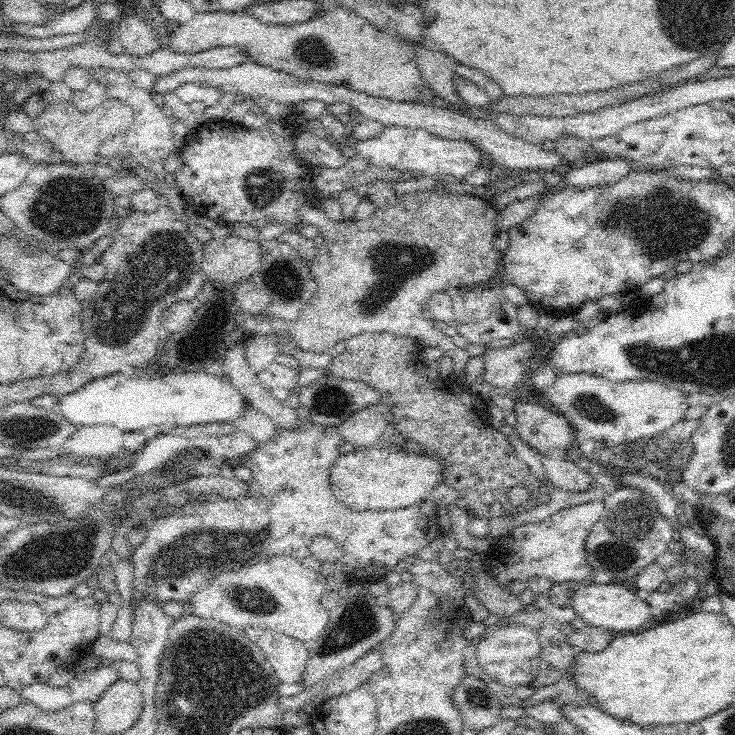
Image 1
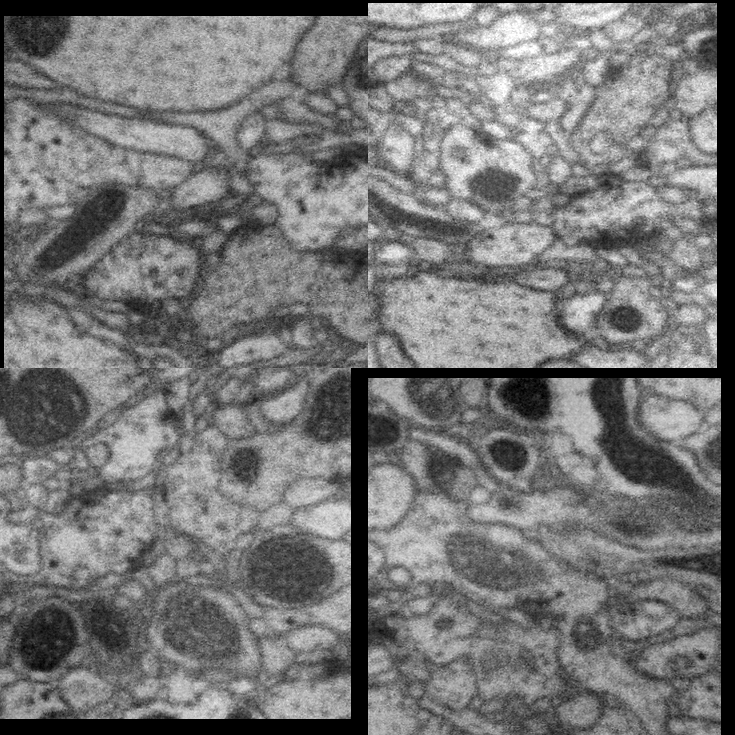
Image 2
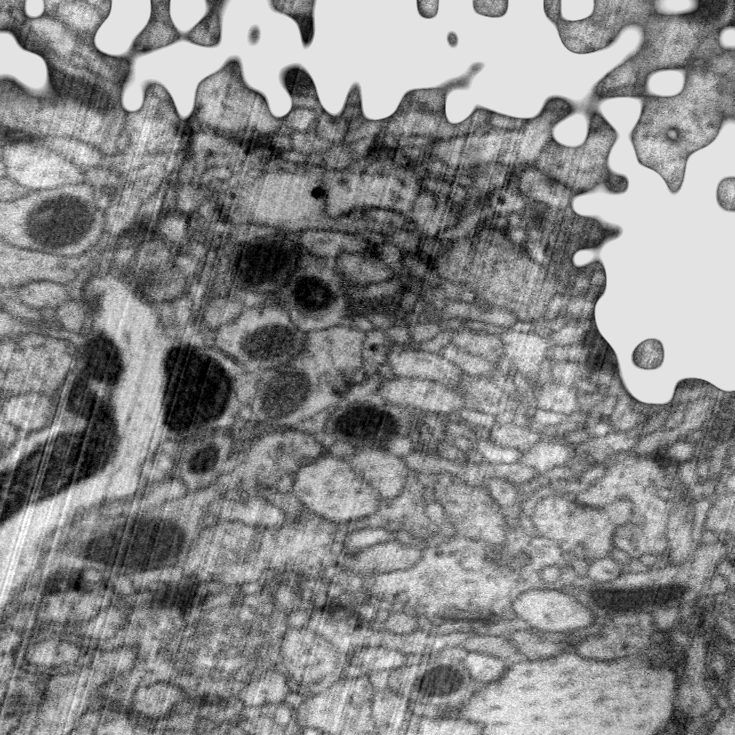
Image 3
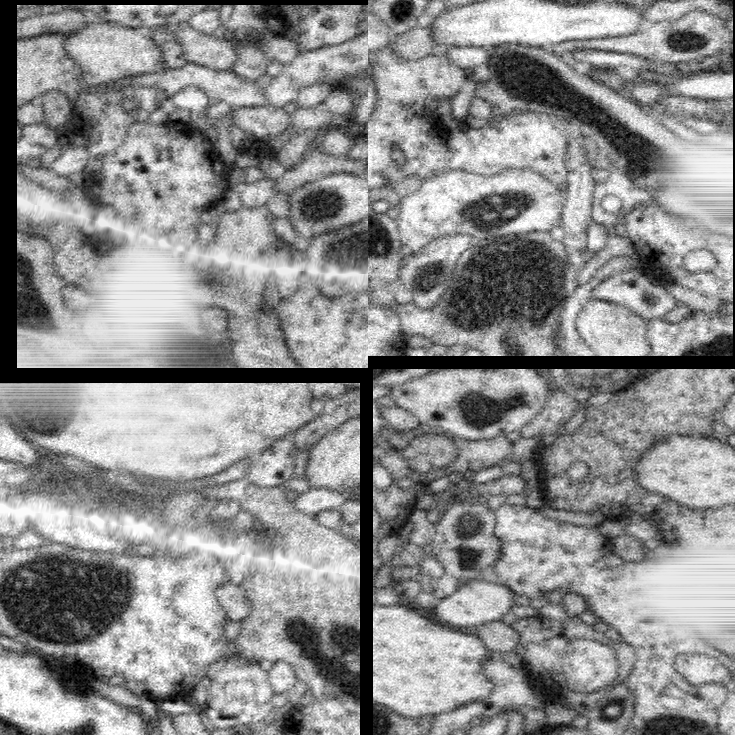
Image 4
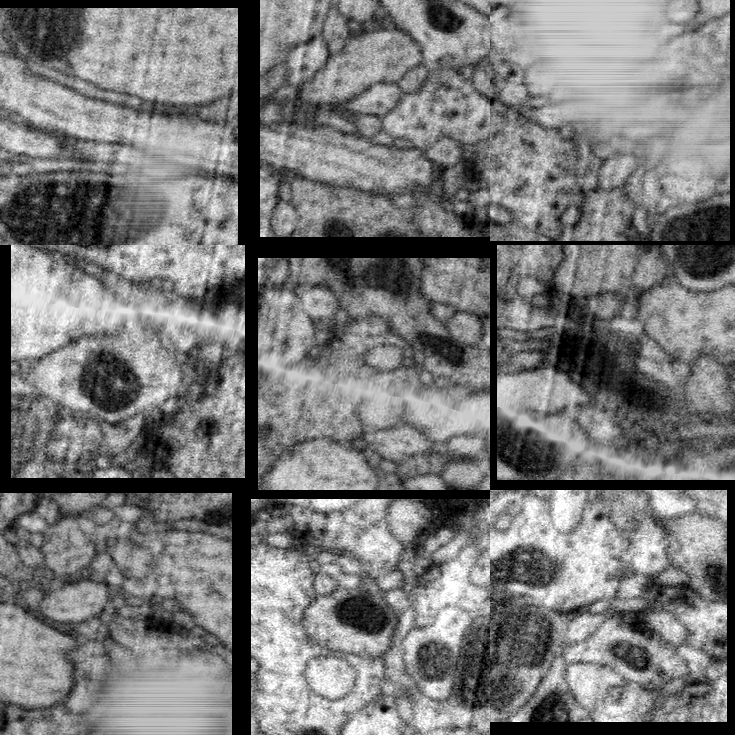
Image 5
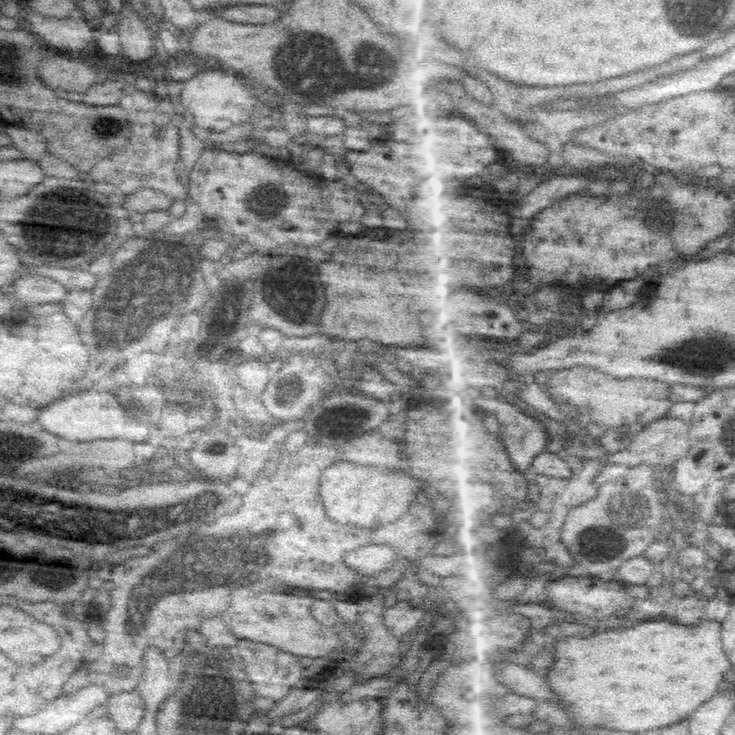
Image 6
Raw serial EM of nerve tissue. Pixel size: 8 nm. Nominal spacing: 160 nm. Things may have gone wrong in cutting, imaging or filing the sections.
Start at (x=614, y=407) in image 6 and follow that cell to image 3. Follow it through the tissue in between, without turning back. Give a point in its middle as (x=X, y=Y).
(x=558, y=398)

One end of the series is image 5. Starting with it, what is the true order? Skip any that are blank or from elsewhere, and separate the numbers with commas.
5, 4, 1, 6, 2, 3

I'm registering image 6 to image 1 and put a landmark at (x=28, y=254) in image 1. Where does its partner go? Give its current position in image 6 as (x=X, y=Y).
(x=29, y=264)

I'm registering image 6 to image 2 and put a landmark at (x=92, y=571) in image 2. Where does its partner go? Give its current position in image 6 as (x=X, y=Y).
(x=259, y=230)

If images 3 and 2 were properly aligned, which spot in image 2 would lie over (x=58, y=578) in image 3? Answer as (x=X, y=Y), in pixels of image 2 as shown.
(x=661, y=588)

